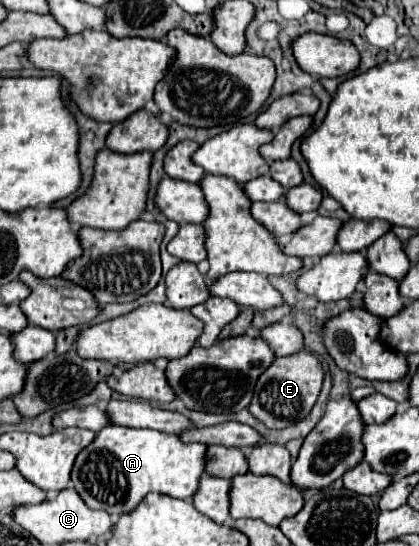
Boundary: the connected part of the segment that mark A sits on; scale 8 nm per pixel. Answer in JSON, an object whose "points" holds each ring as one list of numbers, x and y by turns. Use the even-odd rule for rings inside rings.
{"points":[[106,426,106,430,100,430,94,442,78,454,72,468,72,484,88,508,122,516,134,510,148,492,160,492,182,500,192,498,206,472,206,450,208,446,186,444,176,434]]}

